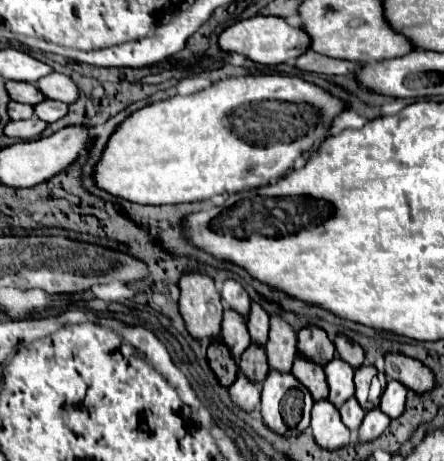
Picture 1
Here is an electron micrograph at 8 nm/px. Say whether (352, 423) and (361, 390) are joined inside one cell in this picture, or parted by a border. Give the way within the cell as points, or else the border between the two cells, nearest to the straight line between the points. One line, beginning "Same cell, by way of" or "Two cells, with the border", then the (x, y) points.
Two cells, with the border (354, 396), (357, 400), (357, 403), (359, 403), (359, 405), (361, 405), (361, 407), (366, 412)

